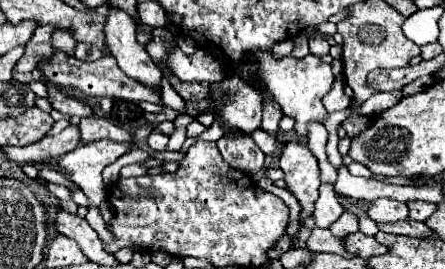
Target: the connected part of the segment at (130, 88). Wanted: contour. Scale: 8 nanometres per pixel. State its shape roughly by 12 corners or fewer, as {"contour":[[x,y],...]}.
{"contour":[[55,51],[39,71],[91,97],[161,105],[161,89],[127,77],[111,55]]}

